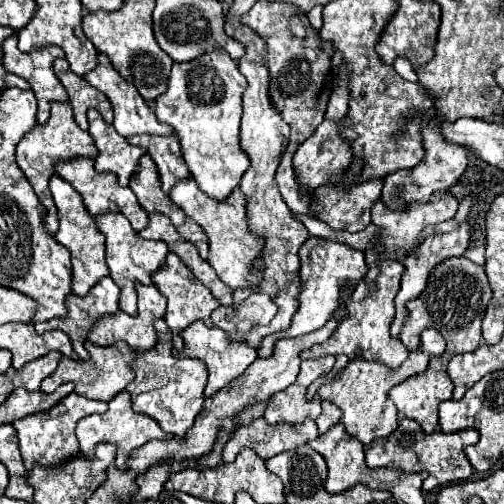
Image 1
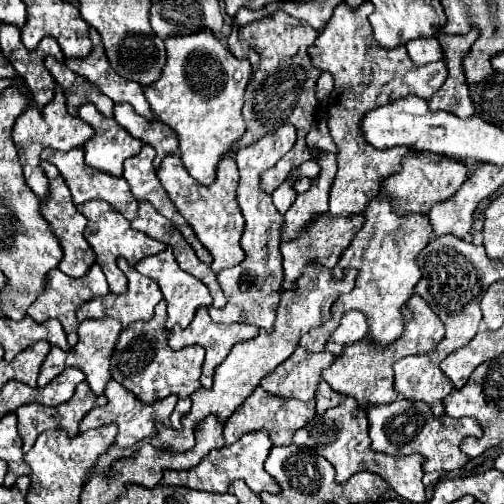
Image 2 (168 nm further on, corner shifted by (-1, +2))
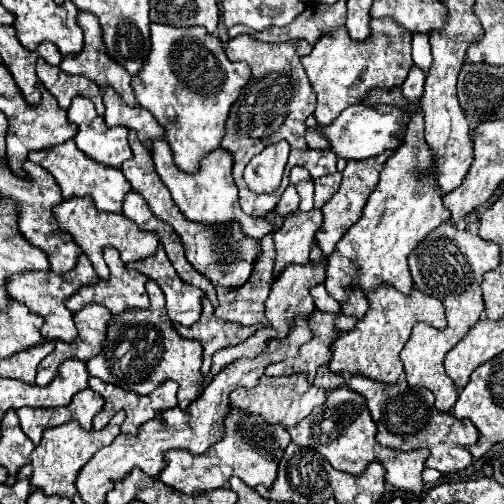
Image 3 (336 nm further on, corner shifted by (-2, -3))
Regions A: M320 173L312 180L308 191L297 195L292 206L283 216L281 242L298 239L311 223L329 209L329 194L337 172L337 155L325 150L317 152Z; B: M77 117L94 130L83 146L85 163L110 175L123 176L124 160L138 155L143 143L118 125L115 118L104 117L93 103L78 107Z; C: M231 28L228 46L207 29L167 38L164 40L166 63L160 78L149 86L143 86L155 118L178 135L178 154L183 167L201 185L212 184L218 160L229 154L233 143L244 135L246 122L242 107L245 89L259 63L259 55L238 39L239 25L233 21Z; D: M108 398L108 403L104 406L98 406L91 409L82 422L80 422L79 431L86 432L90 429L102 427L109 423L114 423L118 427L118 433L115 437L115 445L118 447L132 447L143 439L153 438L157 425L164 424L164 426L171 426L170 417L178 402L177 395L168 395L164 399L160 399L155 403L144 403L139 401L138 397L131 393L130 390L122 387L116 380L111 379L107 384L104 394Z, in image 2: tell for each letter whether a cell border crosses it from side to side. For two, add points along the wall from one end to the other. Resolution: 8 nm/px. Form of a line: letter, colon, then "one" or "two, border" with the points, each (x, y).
A: one
B: one
C: two, border (228, 46), (227, 48), (234, 55), (246, 59), (253, 69)
D: one

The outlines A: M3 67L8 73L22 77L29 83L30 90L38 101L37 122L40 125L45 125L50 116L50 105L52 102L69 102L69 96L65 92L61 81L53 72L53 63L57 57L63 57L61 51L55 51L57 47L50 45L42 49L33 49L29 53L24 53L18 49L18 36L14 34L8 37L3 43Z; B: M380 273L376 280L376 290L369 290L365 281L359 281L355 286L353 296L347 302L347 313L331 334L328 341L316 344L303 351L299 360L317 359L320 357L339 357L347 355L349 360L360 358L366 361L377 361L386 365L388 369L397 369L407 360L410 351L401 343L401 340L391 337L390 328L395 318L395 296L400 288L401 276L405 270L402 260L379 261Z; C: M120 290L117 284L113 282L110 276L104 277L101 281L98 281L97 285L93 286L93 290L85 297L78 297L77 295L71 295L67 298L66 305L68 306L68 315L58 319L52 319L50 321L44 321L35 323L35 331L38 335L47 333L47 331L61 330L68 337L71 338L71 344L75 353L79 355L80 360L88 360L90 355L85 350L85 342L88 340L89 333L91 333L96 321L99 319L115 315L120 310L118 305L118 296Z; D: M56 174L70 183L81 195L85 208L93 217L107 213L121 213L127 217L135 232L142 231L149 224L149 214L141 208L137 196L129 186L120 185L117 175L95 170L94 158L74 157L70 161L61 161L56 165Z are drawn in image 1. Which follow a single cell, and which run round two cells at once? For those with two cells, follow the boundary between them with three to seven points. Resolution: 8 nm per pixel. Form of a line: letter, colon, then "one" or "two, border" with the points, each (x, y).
A: one
B: one
C: one
D: one

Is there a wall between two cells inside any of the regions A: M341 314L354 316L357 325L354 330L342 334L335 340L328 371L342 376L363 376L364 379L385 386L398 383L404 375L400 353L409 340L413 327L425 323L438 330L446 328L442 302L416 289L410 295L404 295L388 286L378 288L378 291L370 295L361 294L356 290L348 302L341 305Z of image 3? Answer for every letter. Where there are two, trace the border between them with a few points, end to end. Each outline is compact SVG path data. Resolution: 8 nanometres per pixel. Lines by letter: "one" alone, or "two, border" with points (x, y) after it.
A: two, border (366, 295), (368, 309), (357, 321)

